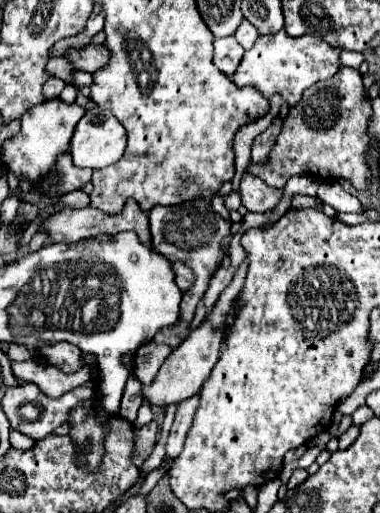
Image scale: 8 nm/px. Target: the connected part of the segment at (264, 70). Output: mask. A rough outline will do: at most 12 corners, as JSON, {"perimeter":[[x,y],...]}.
{"perimeter":[[260,35],[234,73],[288,105],[340,69],[316,35]]}

